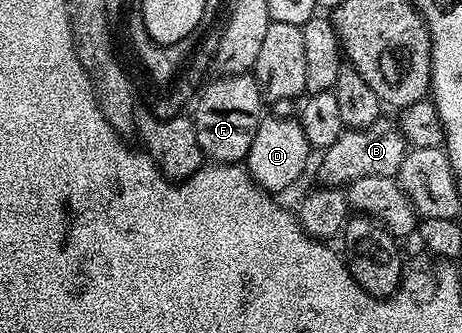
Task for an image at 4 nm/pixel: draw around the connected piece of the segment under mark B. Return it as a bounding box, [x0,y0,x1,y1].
[320,116,406,188]

